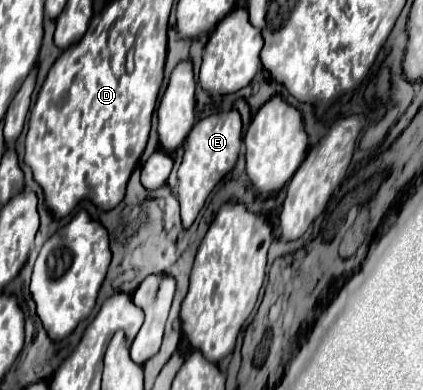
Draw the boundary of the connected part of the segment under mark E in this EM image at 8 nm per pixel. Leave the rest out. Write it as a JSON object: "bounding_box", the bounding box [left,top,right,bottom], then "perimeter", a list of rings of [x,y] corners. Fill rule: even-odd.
{"bounding_box":[176,110,242,228],"perimeter":[[[228,110],[228,112],[218,112],[212,116],[206,116],[200,122],[196,122],[194,128],[190,130],[190,134],[184,142],[184,158],[178,168],[180,182],[176,188],[184,228],[188,228],[194,222],[194,218],[198,216],[200,208],[204,206],[208,194],[234,168],[238,152],[240,152],[240,138],[242,138],[242,118],[240,118],[238,110]]]}

